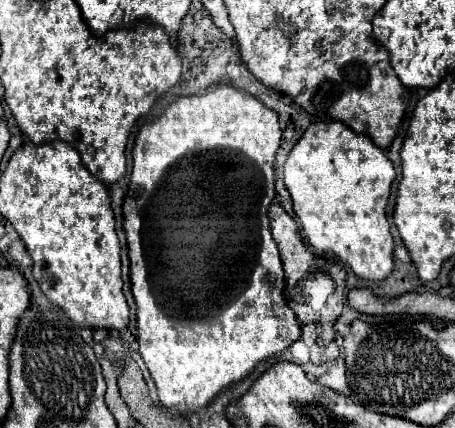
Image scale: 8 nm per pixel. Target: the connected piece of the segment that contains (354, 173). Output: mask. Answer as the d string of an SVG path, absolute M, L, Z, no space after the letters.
M336 120L310 124L300 142L296 142L296 146L290 150L284 164L284 182L310 246L322 252L332 250L342 262L350 264L356 276L370 282L384 280L394 268L394 242L390 236L390 224L386 220L386 204L394 176L396 172L392 162L388 160L386 152L370 140L370 136L356 134Z

